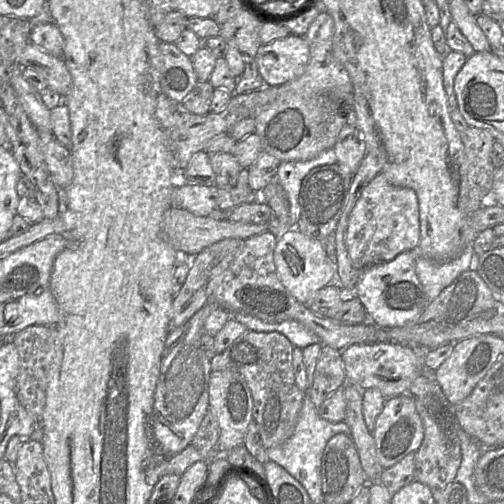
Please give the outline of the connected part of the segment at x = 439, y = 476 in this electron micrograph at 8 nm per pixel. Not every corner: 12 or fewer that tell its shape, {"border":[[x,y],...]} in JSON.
{"border":[[415,396],[424,436],[414,479],[435,502],[461,464],[454,405]]}

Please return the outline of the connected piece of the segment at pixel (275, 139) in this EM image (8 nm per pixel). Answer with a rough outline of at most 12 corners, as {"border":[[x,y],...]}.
{"border":[[322,11],[305,39],[304,73],[253,117],[263,151],[307,161],[334,147],[354,94]]}

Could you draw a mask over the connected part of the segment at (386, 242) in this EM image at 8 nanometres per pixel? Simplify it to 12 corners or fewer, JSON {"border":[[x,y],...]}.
{"border":[[381,172],[349,216],[358,270],[417,251],[418,198]]}

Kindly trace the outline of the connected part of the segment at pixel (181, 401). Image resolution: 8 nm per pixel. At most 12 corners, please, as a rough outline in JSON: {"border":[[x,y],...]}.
{"border":[[209,301],[169,330],[152,430],[168,455],[190,445],[209,409]]}

